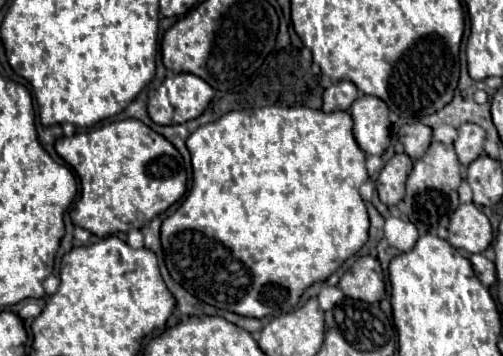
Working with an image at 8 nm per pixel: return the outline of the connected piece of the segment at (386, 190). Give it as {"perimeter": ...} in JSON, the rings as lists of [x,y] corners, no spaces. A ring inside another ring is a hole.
{"perimeter":[[[394,154],[386,162],[386,166],[382,168],[376,180],[376,188],[384,204],[394,206],[404,198],[404,182],[410,168],[412,168],[412,160],[406,154]]]}

